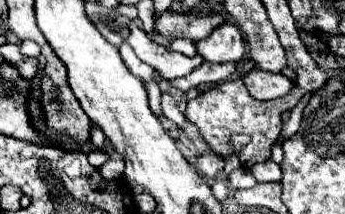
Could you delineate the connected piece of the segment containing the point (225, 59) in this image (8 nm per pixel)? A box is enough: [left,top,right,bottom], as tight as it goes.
[197,23,245,63]

